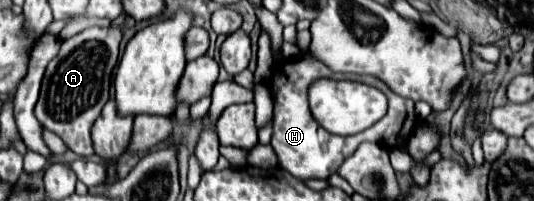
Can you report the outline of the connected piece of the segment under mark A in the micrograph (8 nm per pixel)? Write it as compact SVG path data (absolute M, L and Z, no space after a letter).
M113 24L107 28L93 26L83 30L61 44L59 54L49 62L43 76L41 94L35 104L35 118L41 126L55 132L69 150L83 158L93 156L91 126L109 100L109 82L119 58L119 42L121 28Z

